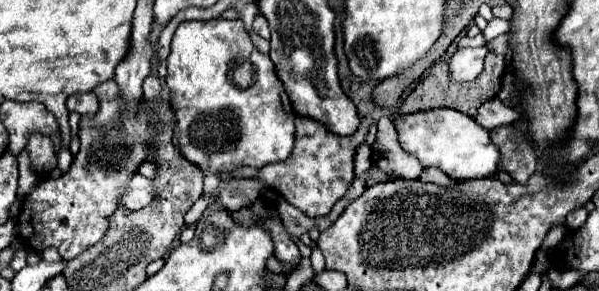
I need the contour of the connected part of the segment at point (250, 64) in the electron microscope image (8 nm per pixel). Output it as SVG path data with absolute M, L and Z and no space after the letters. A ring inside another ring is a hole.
M211 19L211 21L185 21L185 23L181 23L177 27L175 35L173 35L173 41L171 41L171 53L167 57L165 83L169 87L171 107L175 111L175 119L177 119L177 127L179 127L179 151L187 161L197 165L199 169L209 169L209 171L217 171L217 173L233 171L233 169L239 169L239 167L259 167L261 169L269 163L279 163L279 161L285 161L289 157L293 143L295 143L295 111L291 107L289 97L285 99L283 83L275 75L275 67L273 67L271 59L251 43L241 19L235 19L235 21Z

